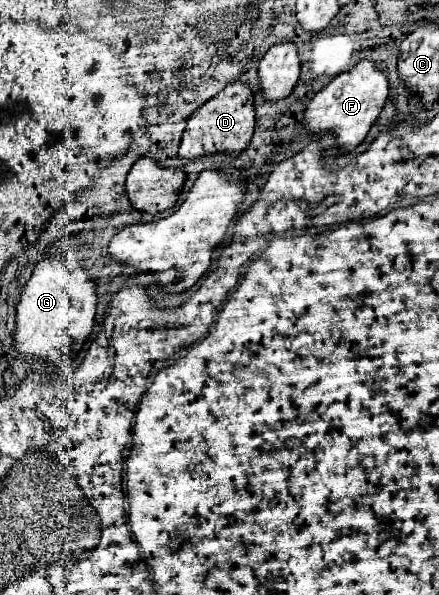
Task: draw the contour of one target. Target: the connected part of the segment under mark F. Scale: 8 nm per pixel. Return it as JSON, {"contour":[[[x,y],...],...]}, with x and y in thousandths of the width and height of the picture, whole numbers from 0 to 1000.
{"contour":[[[827,99],[800,119],[768,126],[740,150],[731,150],[695,187],[695,213],[713,224],[759,220],[768,227],[768,244],[786,254],[804,254],[841,224],[845,210],[863,197],[877,170],[886,163],[882,123],[859,116],[850,103]]]}

